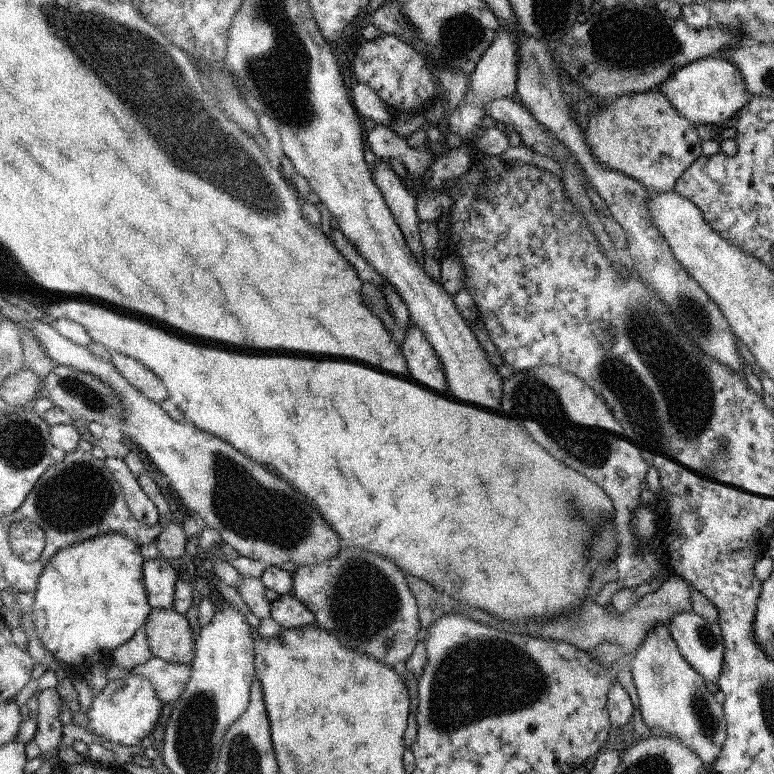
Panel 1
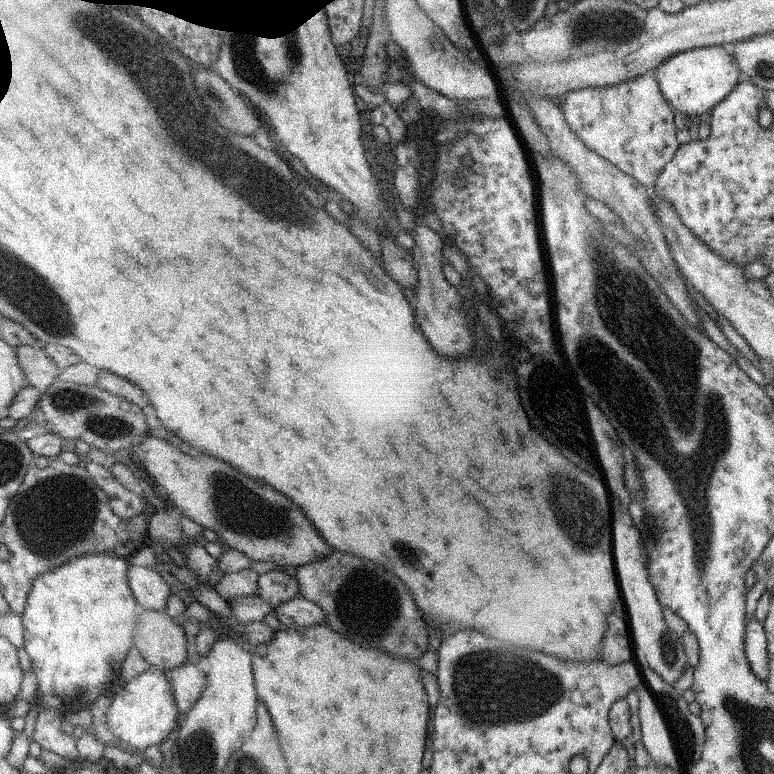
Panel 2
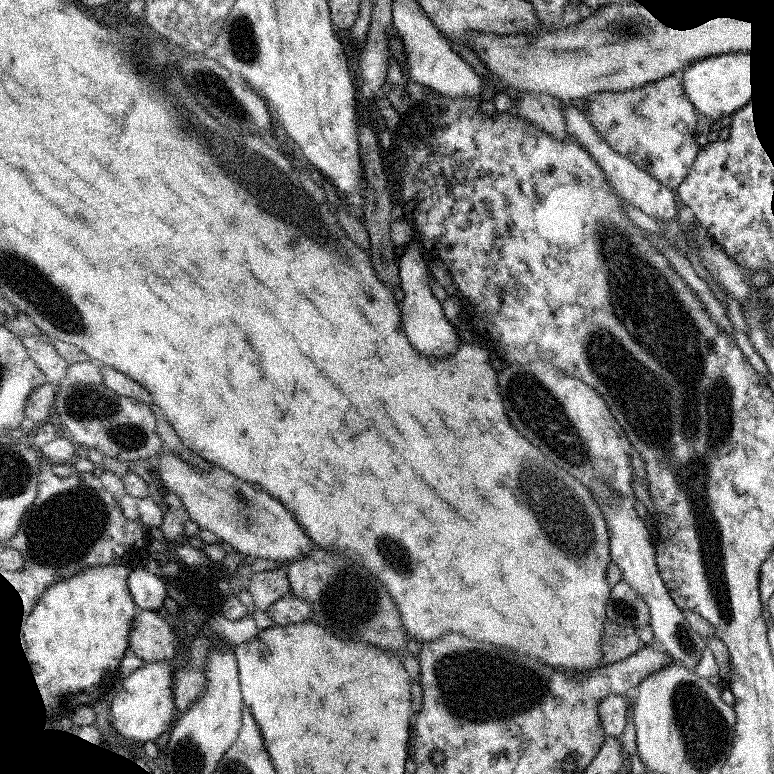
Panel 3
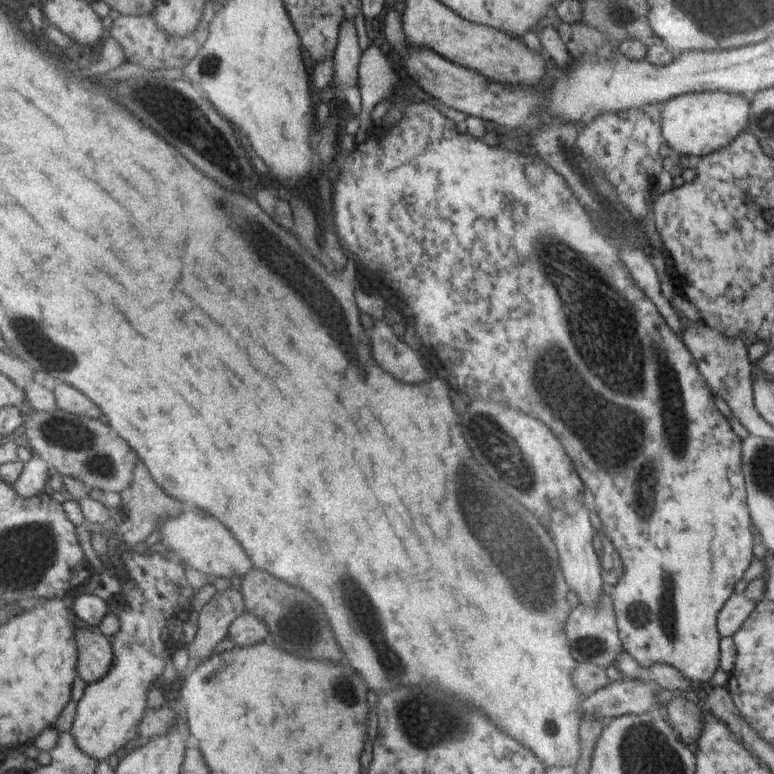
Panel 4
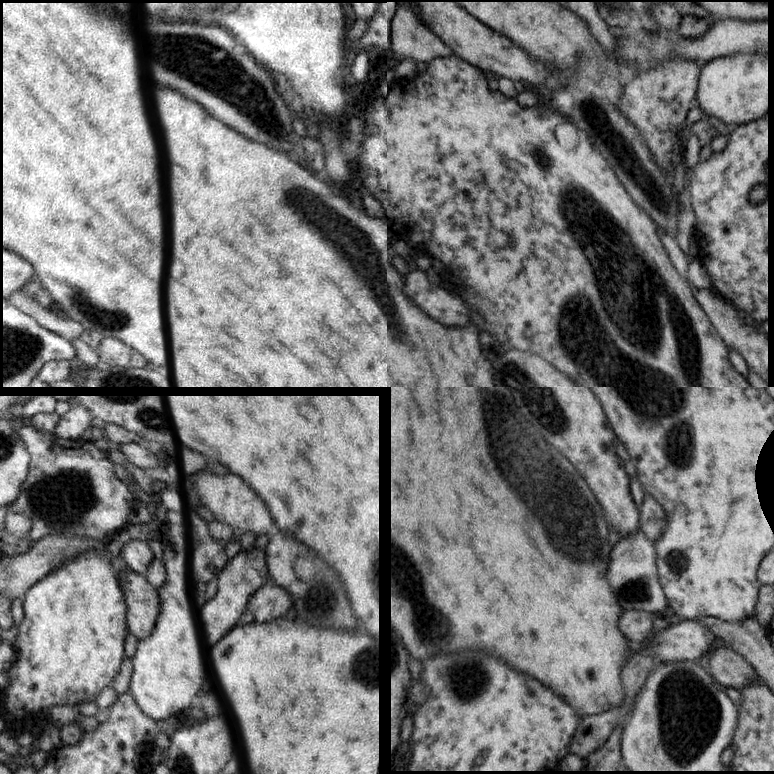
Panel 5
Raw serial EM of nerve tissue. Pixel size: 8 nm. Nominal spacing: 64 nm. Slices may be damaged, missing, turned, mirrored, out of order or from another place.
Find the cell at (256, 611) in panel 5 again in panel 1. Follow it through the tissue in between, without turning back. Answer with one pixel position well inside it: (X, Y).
(288, 612)

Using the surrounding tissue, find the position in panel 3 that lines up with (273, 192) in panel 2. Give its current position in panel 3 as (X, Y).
(273, 186)

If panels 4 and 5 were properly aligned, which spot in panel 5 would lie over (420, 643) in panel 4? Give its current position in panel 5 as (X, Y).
(459, 594)

